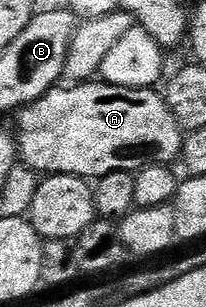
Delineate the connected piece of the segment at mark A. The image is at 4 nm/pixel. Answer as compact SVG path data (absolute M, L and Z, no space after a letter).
M88 80L78 84L60 84L41 96L31 106L18 111L19 156L21 162L40 175L72 174L78 178L98 180L109 172L140 170L155 162L171 164L182 155L185 131L167 106L162 93L150 90L126 90L110 86L102 80Z

